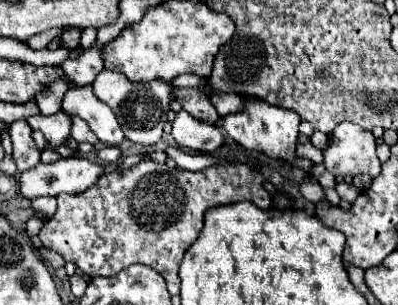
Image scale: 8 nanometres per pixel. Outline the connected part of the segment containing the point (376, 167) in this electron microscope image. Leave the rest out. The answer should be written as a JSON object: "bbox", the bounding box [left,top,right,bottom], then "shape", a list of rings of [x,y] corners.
{"bbox":[323,123,381,177],"shape":[[[353,123],[337,125],[337,129],[329,135],[329,147],[323,151],[323,155],[325,155],[323,165],[333,175],[345,177],[345,175],[367,173],[369,177],[377,177],[381,173],[381,161],[377,159],[377,153],[375,153],[373,133],[367,131],[367,129],[361,129],[359,125],[353,125]]]}

